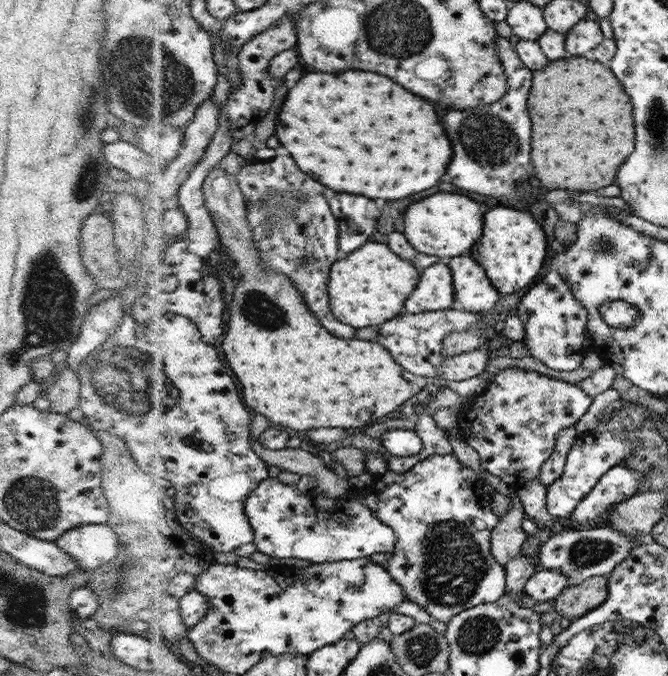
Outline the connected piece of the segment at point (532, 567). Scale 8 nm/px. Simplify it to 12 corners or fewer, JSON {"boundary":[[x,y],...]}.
{"boundary":[[520,553],[505,565],[508,593],[526,609],[538,604],[522,594],[540,570]]}

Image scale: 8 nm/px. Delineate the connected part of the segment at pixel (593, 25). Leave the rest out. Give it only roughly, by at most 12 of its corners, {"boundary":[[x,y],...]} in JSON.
{"boundary":[[589,16],[565,33],[570,56],[587,56],[604,39]]}

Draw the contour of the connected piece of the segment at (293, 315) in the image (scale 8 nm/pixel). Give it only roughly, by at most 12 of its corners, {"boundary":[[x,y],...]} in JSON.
{"boundary":[[237,175],[206,201],[243,278],[222,349],[246,406],[295,430],[388,418],[426,382],[336,338],[267,269]]}

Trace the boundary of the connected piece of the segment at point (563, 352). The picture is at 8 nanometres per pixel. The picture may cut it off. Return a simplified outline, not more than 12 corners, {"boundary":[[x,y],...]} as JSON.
{"boundary":[[551,270],[517,305],[522,342],[554,370],[580,368],[587,307]]}

